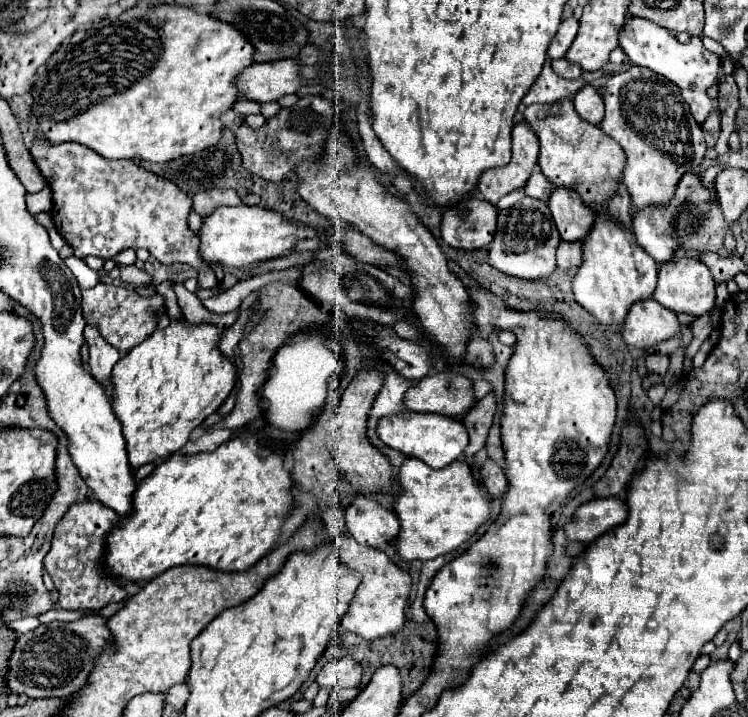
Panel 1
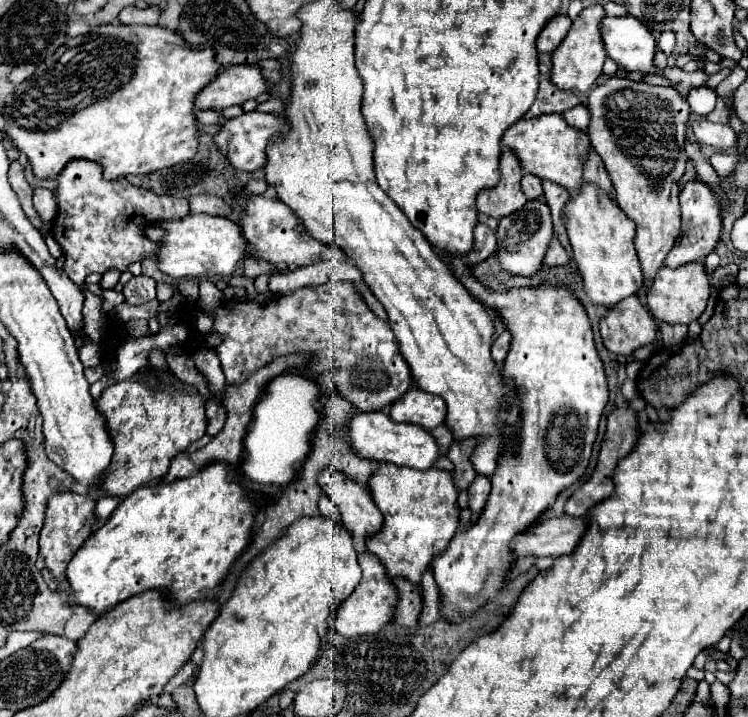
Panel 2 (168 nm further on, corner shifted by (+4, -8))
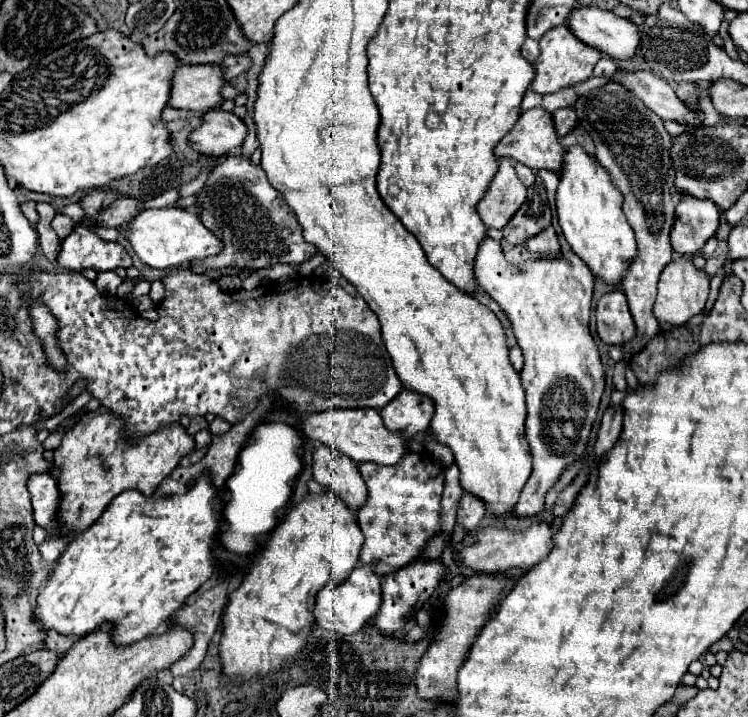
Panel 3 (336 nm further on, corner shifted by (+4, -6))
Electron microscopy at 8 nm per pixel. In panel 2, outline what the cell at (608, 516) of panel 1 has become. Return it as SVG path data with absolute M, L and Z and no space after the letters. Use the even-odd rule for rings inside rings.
M563 514L561 518L549 518L541 524L529 526L523 534L515 536L511 542L513 558L523 556L563 556L571 554L583 532L587 530L587 522L583 518L569 518Z

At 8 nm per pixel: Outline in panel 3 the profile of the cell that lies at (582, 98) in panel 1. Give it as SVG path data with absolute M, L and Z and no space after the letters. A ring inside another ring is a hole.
M573 108L555 110L553 120L555 120L555 128L559 136L567 136L573 130L573 126L577 126L577 114L573 112Z

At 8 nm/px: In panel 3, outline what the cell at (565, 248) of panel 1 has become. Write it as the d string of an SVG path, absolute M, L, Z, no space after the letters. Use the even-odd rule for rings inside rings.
M553 226L547 228L547 230L543 230L541 234L533 236L531 240L527 240L525 246L529 248L529 252L539 254L541 258L555 258L555 256L559 256L559 252L561 252L559 240L557 240L557 234L555 234Z

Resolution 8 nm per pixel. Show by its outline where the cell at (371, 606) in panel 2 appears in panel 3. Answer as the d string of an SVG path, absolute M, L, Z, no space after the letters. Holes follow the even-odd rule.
M363 564L355 568L343 584L339 586L329 584L317 594L317 604L313 610L317 624L335 634L353 634L375 618L375 614L381 608L381 580L379 576L375 576L371 568L373 568L371 564Z

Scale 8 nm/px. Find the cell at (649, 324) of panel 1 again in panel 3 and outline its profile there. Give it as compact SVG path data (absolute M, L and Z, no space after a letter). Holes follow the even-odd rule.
M615 288L597 302L595 320L597 334L607 346L621 346L635 336L635 320L631 318L627 296L621 288Z

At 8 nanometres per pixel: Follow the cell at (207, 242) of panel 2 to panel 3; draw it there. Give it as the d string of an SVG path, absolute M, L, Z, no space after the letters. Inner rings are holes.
M177 206L157 208L157 210L151 208L137 214L127 224L127 238L135 248L137 256L147 266L161 270L175 270L181 266L189 266L193 260L205 260L209 256L221 254L223 248L221 240L201 224L201 216L197 216L197 212L189 212Z

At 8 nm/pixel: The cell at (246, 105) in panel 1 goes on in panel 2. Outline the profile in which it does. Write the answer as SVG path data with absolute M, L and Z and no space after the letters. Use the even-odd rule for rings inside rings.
M197 110L195 112L195 122L197 124L203 124L203 126L209 126L209 124L213 124L213 122L217 122L217 112L213 112L213 110Z

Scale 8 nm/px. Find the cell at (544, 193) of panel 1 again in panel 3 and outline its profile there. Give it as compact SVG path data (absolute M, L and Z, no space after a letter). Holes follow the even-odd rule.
M515 164L515 170L517 170L517 176L521 178L521 182L525 186L533 186L535 184L535 172L523 164Z

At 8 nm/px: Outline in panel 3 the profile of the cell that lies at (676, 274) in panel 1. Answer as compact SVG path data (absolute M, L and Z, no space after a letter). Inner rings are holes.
M677 258L665 266L659 278L659 292L657 300L653 306L653 314L661 324L671 324L671 326L681 326L689 318L697 316L703 312L705 302L709 298L709 276L705 270L699 270L693 266L689 258Z

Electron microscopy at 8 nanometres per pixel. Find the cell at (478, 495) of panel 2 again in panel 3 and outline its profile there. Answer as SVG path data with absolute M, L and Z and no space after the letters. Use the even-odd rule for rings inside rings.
M465 492L461 502L459 502L459 512L457 512L457 522L467 528L467 532L473 532L479 524L479 520L485 516L487 506L481 498Z

